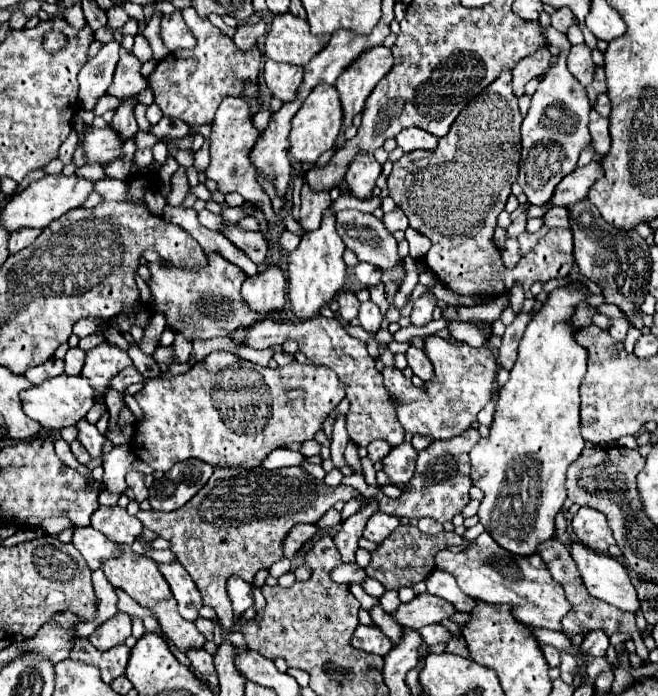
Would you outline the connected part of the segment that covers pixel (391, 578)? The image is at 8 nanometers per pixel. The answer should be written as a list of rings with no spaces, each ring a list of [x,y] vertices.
[[[399,525],[397,531],[393,531],[373,553],[373,559],[369,567],[365,567],[367,575],[371,579],[377,579],[385,589],[401,589],[401,587],[413,587],[415,583],[427,579],[427,575],[433,571],[433,559],[439,549],[447,549],[453,545],[461,545],[461,537],[457,533],[443,531],[441,535],[425,535],[415,525]]]

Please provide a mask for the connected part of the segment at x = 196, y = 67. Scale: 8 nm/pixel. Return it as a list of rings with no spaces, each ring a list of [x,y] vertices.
[[[193,7],[181,11],[187,27],[197,39],[195,49],[181,49],[169,53],[157,63],[155,71],[149,75],[149,87],[153,89],[155,103],[161,107],[165,117],[181,119],[187,125],[211,123],[221,99],[225,95],[241,95],[245,81],[257,81],[261,53],[257,47],[251,51],[241,51],[235,47],[231,37],[223,35],[207,19],[199,19]]]

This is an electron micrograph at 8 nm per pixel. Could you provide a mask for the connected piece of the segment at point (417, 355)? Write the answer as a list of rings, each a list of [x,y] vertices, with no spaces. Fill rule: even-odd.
[[[409,347],[407,353],[405,353],[405,357],[407,357],[409,367],[413,369],[413,373],[415,373],[419,379],[423,379],[423,381],[429,381],[429,379],[431,379],[433,367],[431,367],[431,361],[427,359],[427,355],[423,353],[423,349]]]

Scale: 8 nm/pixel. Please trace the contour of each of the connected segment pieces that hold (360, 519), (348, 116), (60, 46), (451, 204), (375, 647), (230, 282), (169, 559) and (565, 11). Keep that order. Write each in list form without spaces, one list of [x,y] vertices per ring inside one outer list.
[[[357,495],[355,499],[357,499],[357,501],[363,501],[363,503],[361,503],[361,509],[359,509],[355,515],[351,515],[347,521],[343,521],[341,529],[339,529],[337,535],[335,535],[337,549],[341,551],[343,563],[355,563],[357,541],[361,539],[363,529],[365,529],[369,517],[379,509],[377,499],[373,499],[373,497],[361,497],[361,495]]]
[[[381,45],[373,47],[373,51],[365,51],[341,79],[337,79],[337,91],[339,91],[339,101],[343,107],[343,125],[341,133],[337,135],[335,141],[335,151],[345,147],[345,129],[353,125],[353,117],[363,113],[365,109],[365,99],[371,95],[375,85],[391,71],[393,67],[393,55],[391,49]]]
[[[47,31],[45,37],[43,37],[43,47],[49,51],[49,53],[59,53],[67,47],[67,37],[61,33],[61,31]]]
[[[511,71],[499,75],[485,91],[481,91],[473,101],[465,105],[465,109],[453,121],[449,133],[439,139],[437,149],[425,151],[409,151],[403,153],[399,161],[393,163],[393,171],[387,179],[389,197],[405,211],[409,217],[409,225],[431,239],[431,249],[423,257],[423,263],[439,277],[443,285],[459,295],[489,295],[495,297],[499,293],[509,291],[515,283],[521,283],[523,289],[529,289],[535,281],[545,283],[555,277],[567,277],[573,269],[573,235],[571,229],[553,227],[549,233],[535,245],[533,251],[523,255],[515,269],[507,269],[499,257],[499,249],[493,241],[495,221],[501,209],[505,209],[505,201],[511,195],[511,185],[519,173],[519,151],[521,151],[521,127],[523,115],[517,107],[517,97],[511,89]]]
[[[373,623],[373,625],[357,625],[353,633],[353,647],[375,653],[375,655],[387,655],[393,645],[389,637]]]
[[[207,255],[209,267],[205,271],[181,271],[177,267],[165,269],[159,263],[147,263],[151,269],[151,293],[155,299],[155,311],[163,311],[167,315],[167,325],[187,339],[213,339],[225,337],[237,327],[251,327],[253,315],[245,311],[241,303],[241,283],[245,281],[245,273],[221,255]]]
[[[145,549],[145,555],[155,559],[157,563],[177,563],[177,555],[173,555],[173,551],[165,549],[165,551],[157,551],[157,549]]]
[[[559,7],[553,11],[551,15],[551,25],[561,31],[561,33],[567,33],[569,27],[577,25],[577,19],[573,17],[573,11],[569,11],[569,7]]]

